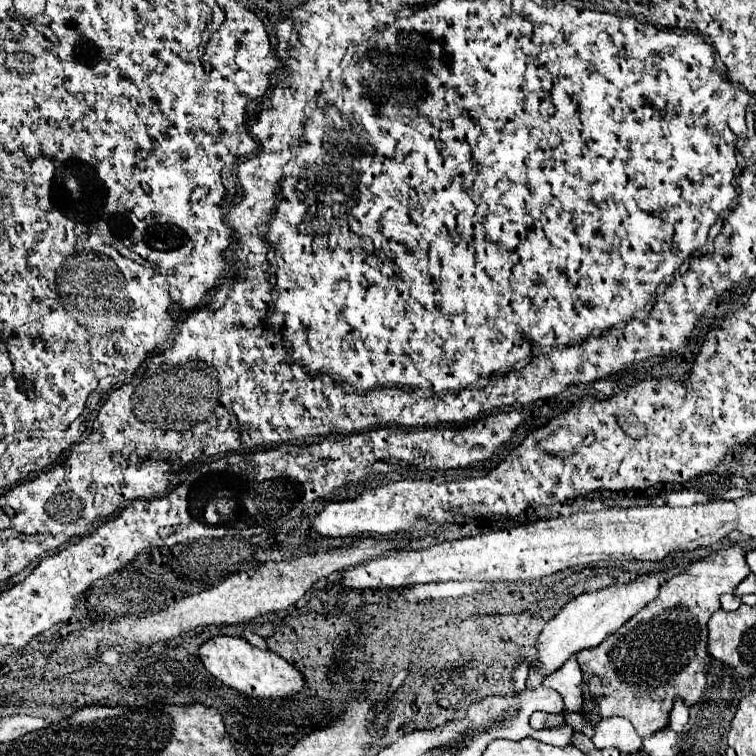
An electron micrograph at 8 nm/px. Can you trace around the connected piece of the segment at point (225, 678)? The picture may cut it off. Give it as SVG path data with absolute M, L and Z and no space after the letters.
M216 635L204 641L198 651L200 651L200 661L216 679L246 695L288 697L290 693L300 691L304 687L304 677L296 667L292 667L286 659L282 659L274 651L258 649L256 645L250 645L248 641L244 641L242 637Z

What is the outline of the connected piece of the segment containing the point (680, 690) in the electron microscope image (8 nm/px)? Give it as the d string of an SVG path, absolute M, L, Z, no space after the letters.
M736 543L688 565L686 571L666 581L658 597L640 609L634 619L626 621L618 633L606 637L598 647L578 653L584 679L592 675L602 677L604 695L598 699L600 715L630 719L644 739L668 725L676 695L688 705L698 701L706 687L706 669L710 663L706 623L712 613L720 609L720 595L732 593L732 589L748 577L750 567L746 553L748 547Z

